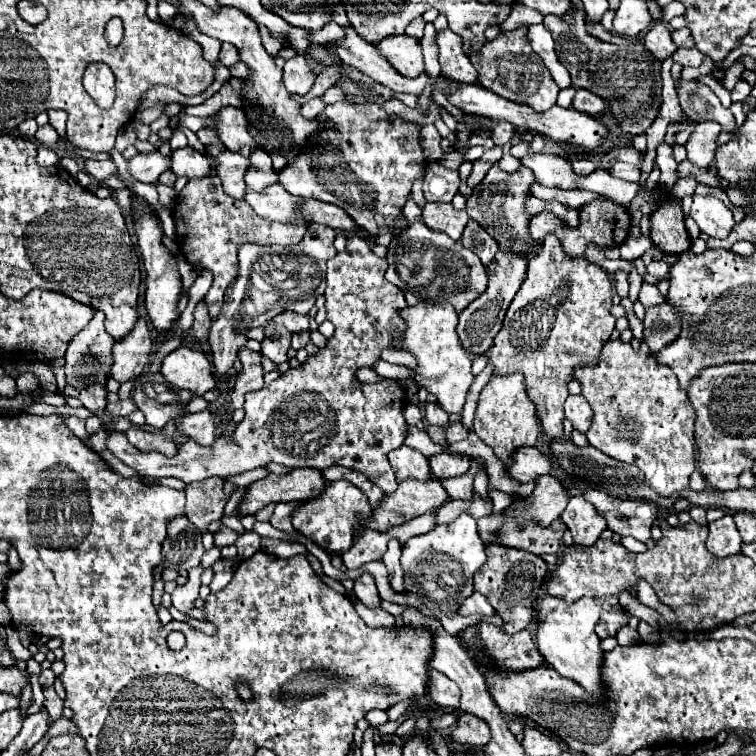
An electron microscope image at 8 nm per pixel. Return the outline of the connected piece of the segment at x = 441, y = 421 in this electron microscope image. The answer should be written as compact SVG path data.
M427 403L425 405L425 419L431 425L441 425L445 427L449 423L449 413L439 405L439 403Z

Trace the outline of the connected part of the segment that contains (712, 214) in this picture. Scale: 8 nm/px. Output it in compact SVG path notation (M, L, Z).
M693 197L689 215L709 237L725 239L735 225L733 213L717 197Z

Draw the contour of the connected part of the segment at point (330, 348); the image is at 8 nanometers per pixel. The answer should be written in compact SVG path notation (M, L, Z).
M351 235L347 249L327 263L325 309L327 319L335 325L333 337L297 369L281 373L271 385L245 395L245 419L235 427L233 437L217 437L213 445L203 447L189 439L179 445L175 457L167 459L157 453L135 449L125 433L107 433L107 449L125 465L147 477L177 477L185 483L203 481L207 477L233 477L237 473L267 467L271 461L285 467L343 465L361 471L371 483L385 493L397 489L387 453L403 445L407 437L407 421L403 409L407 393L395 379L377 383L361 383L357 369L373 367L381 359L383 349L391 349L403 331L405 321L399 315L405 307L403 291L385 279L387 261L371 251L371 245Z

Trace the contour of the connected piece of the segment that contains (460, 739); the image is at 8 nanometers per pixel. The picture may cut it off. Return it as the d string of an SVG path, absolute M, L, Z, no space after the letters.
M461 713L461 719L457 721L453 729L453 739L457 743L469 743L469 745L487 745L491 739L491 729L483 719L477 719L477 715Z

